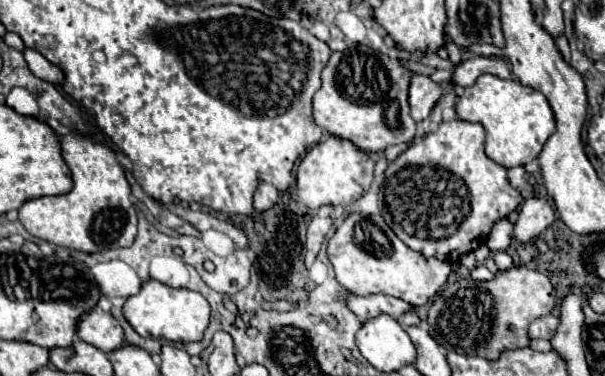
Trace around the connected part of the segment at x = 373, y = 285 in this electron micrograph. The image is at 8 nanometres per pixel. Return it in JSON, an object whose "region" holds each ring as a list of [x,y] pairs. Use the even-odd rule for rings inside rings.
{"region":[[[352,212],[334,232],[334,236],[328,242],[328,260],[334,266],[336,280],[352,294],[368,296],[368,294],[388,294],[394,298],[400,298],[412,306],[424,306],[438,288],[446,282],[450,274],[448,262],[438,262],[436,258],[424,258],[422,254],[410,250],[392,230],[386,230],[386,238],[390,242],[390,248],[384,252],[366,252],[362,246],[354,242],[354,224],[360,222],[362,216],[358,212]]]}

